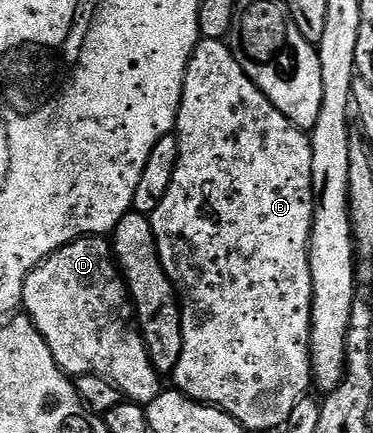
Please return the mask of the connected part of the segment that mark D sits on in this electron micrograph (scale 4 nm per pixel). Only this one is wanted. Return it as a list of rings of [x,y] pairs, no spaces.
[[[104,236],[75,239],[29,272],[21,300],[24,312],[32,319],[43,339],[47,339],[47,347],[51,347],[51,355],[55,355],[55,363],[59,363],[64,373],[74,379],[90,375],[105,377],[120,391],[126,402],[144,407],[163,392],[163,377],[153,364],[149,349],[141,337],[141,330],[135,324],[135,310],[129,299],[129,289],[113,260],[110,242]]]

